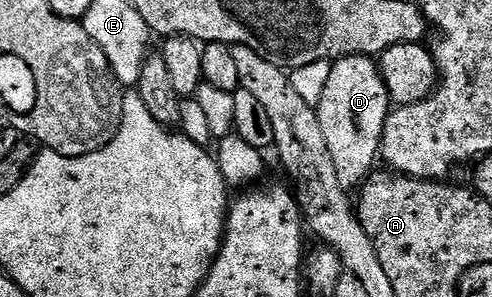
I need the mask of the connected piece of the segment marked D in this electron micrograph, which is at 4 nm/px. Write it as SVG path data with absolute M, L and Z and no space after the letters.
M341 57L332 64L317 112L341 187L348 191L358 190L371 176L381 153L383 128L392 108L391 96L376 58Z

